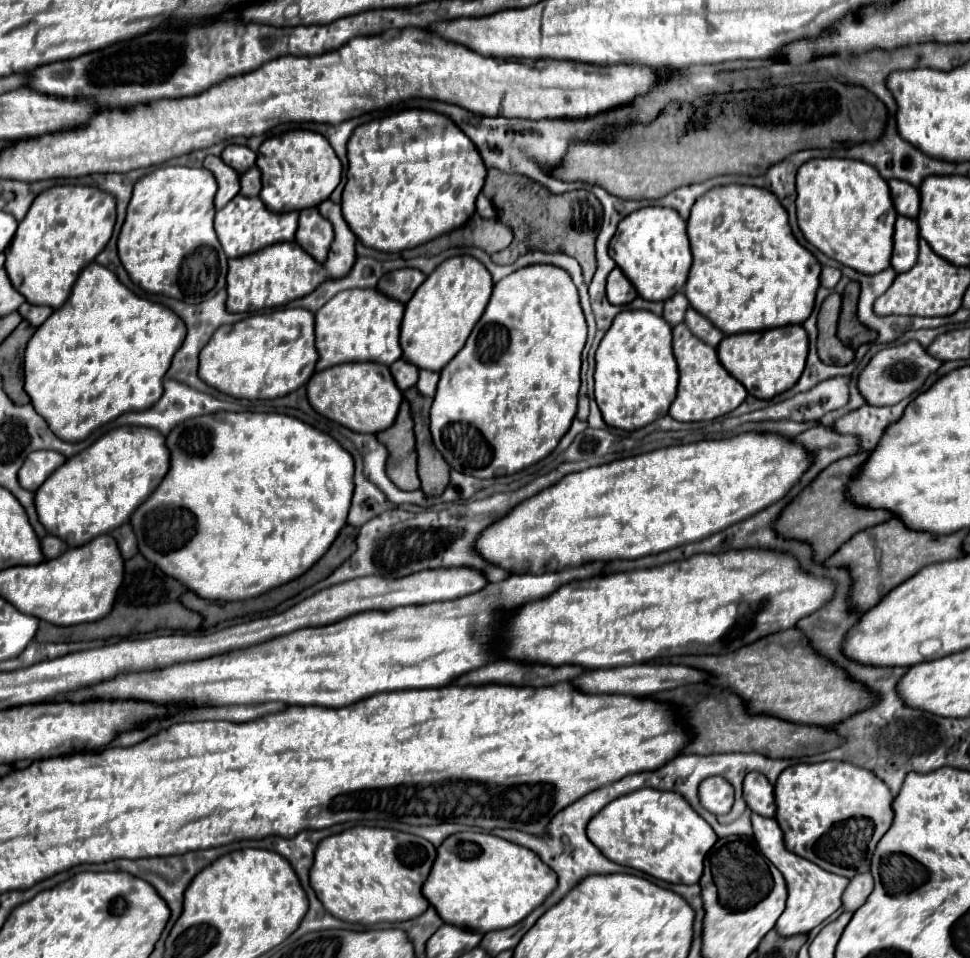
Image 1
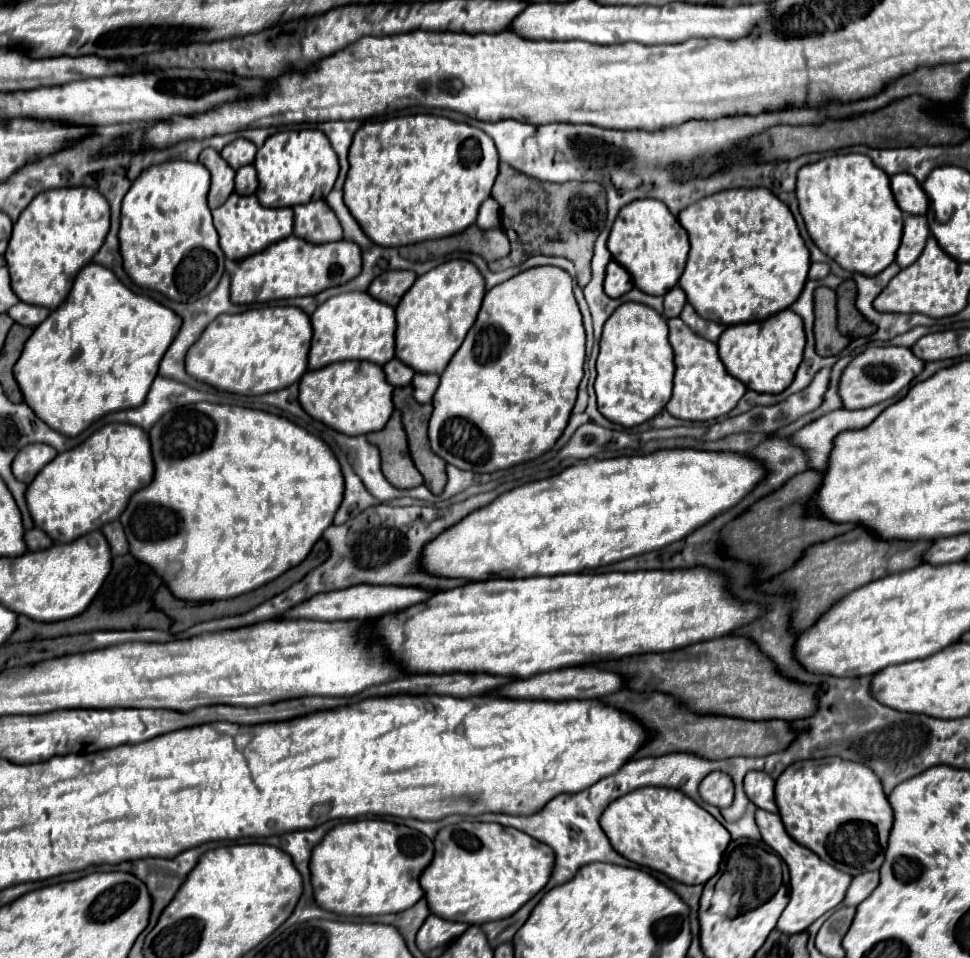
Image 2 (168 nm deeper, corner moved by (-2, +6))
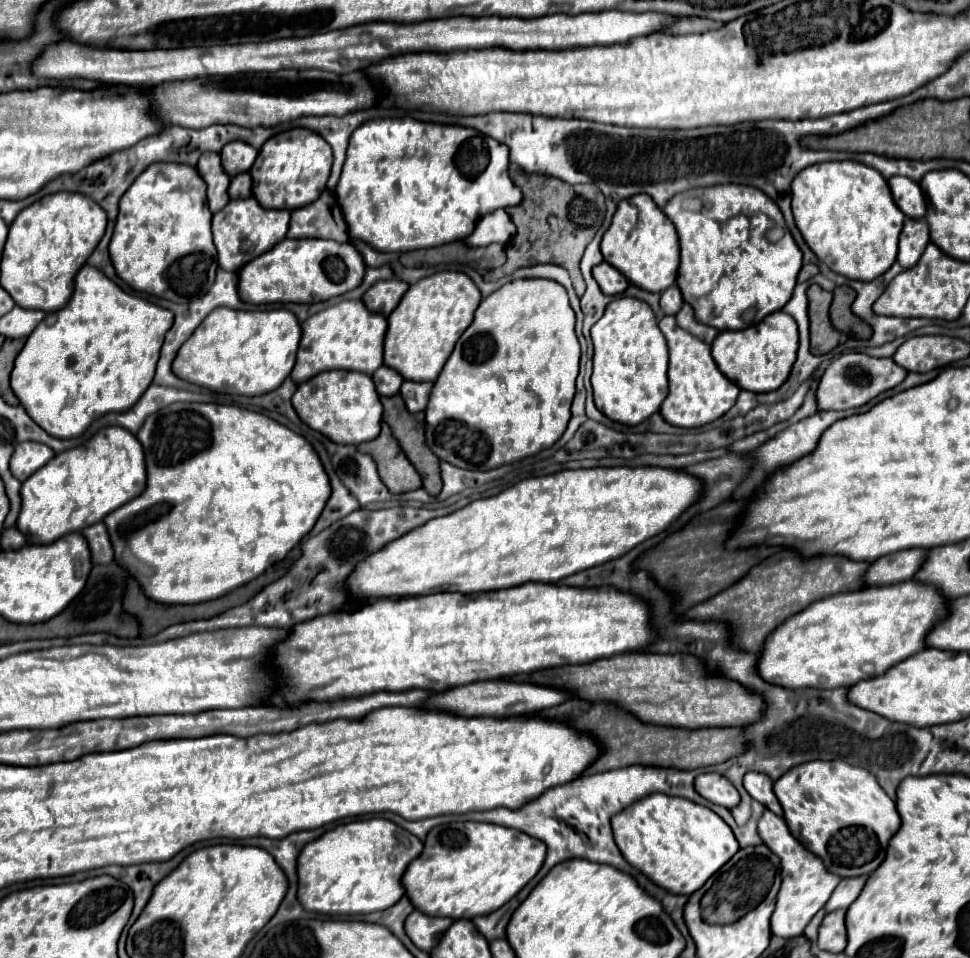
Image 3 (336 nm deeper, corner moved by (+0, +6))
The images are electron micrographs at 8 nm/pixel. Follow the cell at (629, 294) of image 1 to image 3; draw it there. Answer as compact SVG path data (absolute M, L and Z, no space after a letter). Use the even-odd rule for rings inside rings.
M599 263L593 267L593 277L605 295L621 295L627 289L627 279L609 263Z

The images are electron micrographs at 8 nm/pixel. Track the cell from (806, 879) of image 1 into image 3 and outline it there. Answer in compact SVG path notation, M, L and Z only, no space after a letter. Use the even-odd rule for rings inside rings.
M765 811L759 819L759 837L763 843L779 857L779 869L781 869L781 889L777 893L777 905L771 917L771 931L777 937L797 937L805 931L807 923L813 919L813 915L825 905L837 883L841 881L837 875L825 871L825 865L817 855L807 851L791 833L783 817L777 817L771 811Z

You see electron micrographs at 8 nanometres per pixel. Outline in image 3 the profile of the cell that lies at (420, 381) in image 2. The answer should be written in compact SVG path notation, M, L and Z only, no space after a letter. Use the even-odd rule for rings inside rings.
M405 381L401 385L401 397L407 405L407 409L411 413L419 413L425 411L427 407L427 399L429 399L429 391L431 391L433 383L415 383L415 381Z

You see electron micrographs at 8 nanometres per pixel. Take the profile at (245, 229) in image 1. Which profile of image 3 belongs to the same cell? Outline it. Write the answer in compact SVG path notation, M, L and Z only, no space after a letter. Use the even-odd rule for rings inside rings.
M255 197L249 199L233 199L225 209L213 215L213 243L217 249L219 267L225 271L239 271L251 259L269 251L281 239L285 239L289 227L289 211L287 209L263 209Z

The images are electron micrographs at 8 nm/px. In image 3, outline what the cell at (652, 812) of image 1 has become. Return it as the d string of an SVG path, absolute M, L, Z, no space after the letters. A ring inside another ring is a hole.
M653 793L623 809L611 819L611 827L621 855L655 885L673 895L695 893L739 851L733 831L719 815L683 797L663 793Z

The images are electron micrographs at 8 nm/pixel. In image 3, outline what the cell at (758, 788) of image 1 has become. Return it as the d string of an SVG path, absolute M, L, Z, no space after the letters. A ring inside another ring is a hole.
M749 771L745 775L745 789L747 793L757 799L765 809L773 811L775 815L783 815L783 809L779 805L779 799L773 793L773 779L759 771Z

